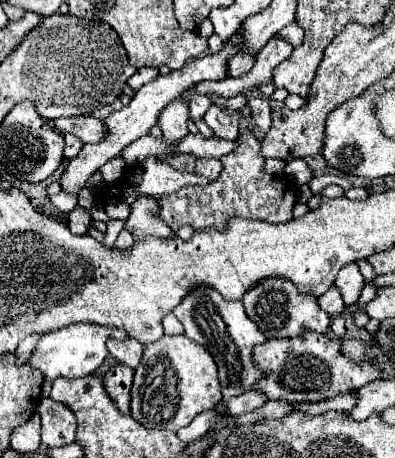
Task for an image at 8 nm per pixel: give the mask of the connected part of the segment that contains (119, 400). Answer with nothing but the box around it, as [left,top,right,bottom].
[103,365,133,413]

